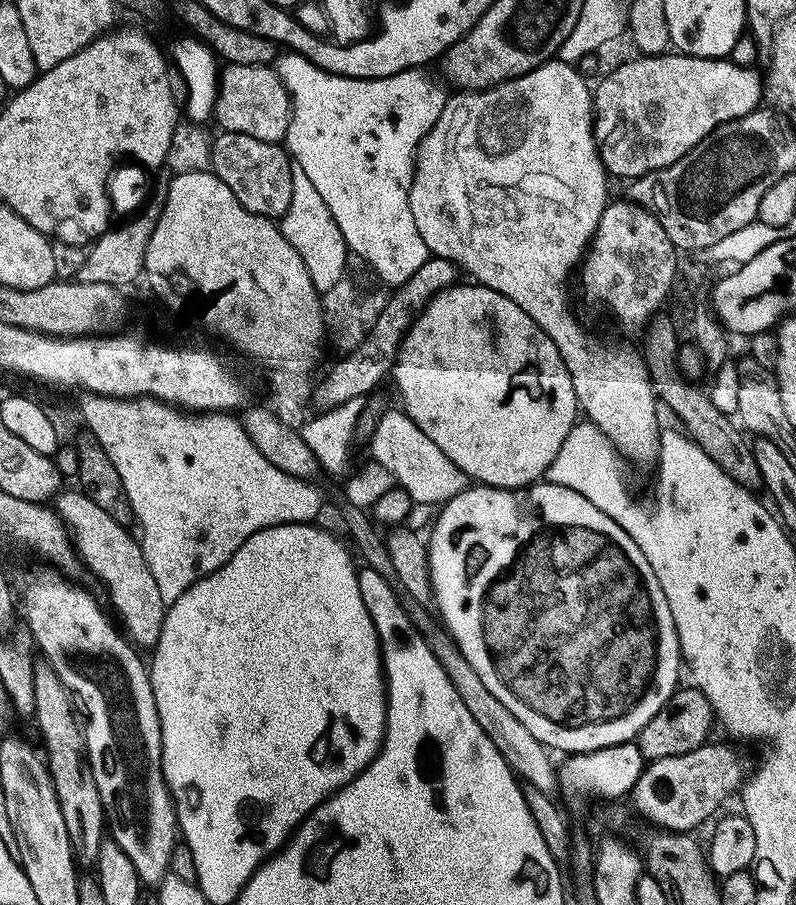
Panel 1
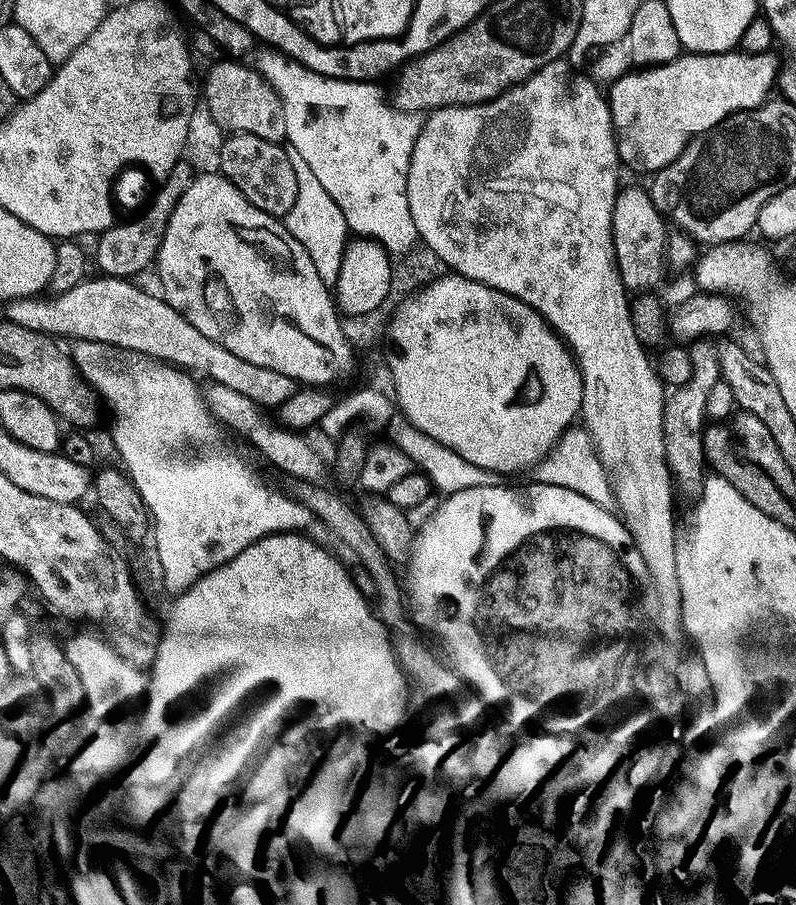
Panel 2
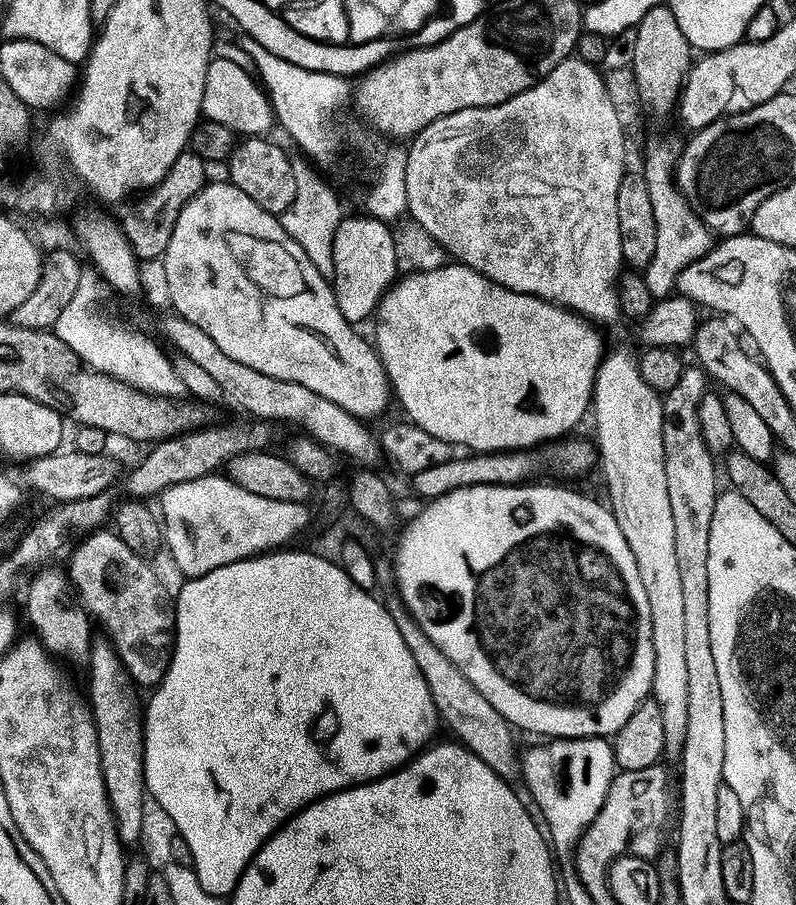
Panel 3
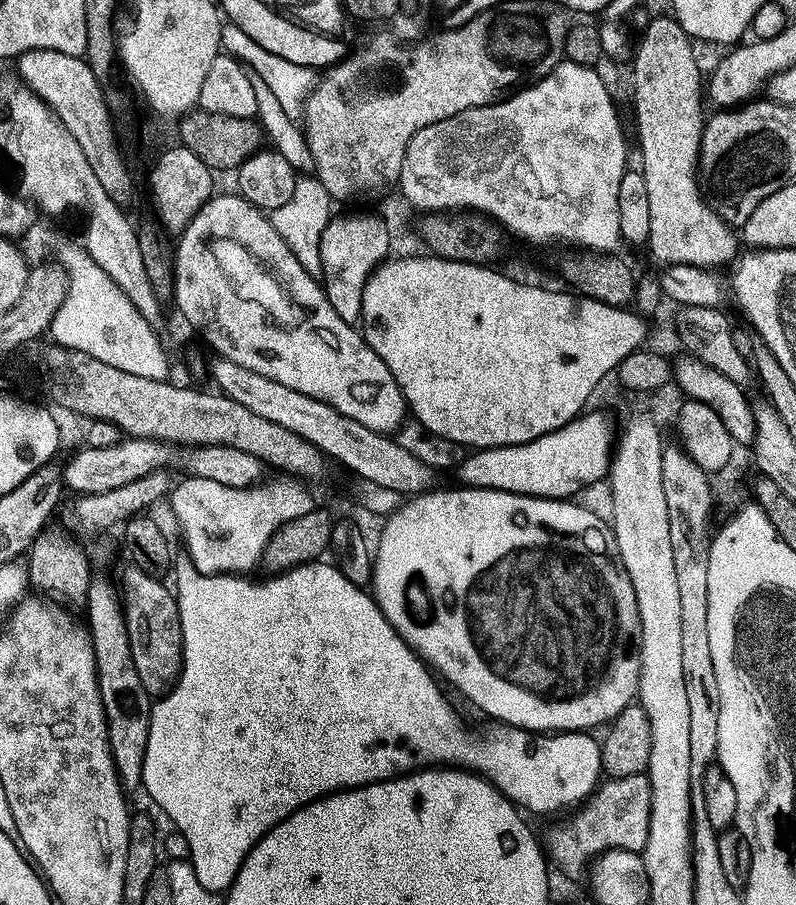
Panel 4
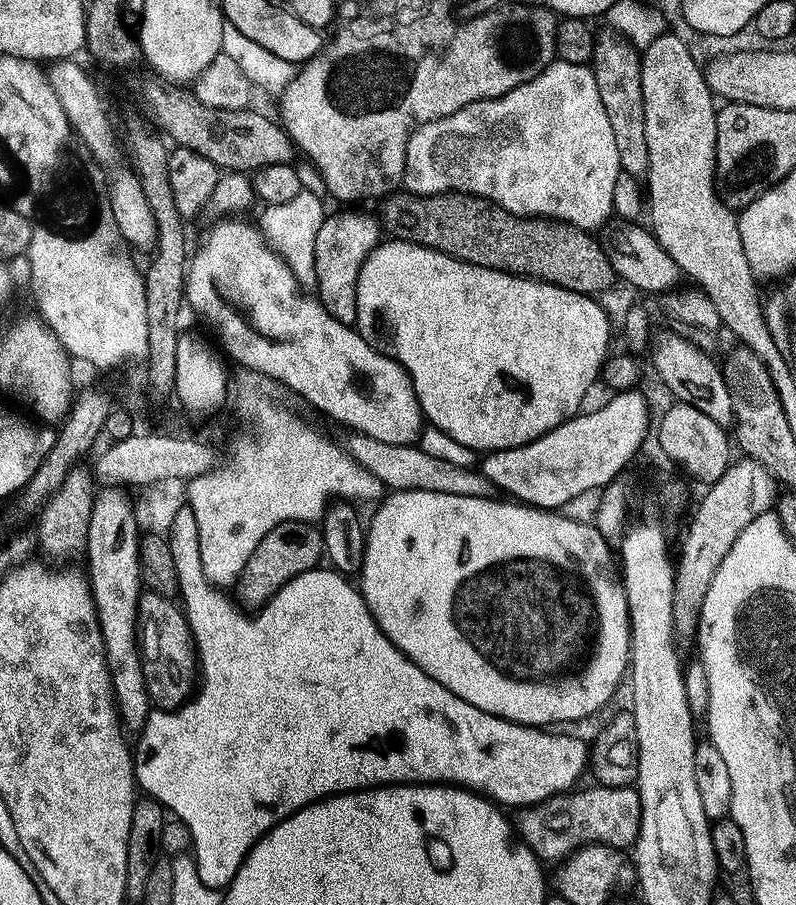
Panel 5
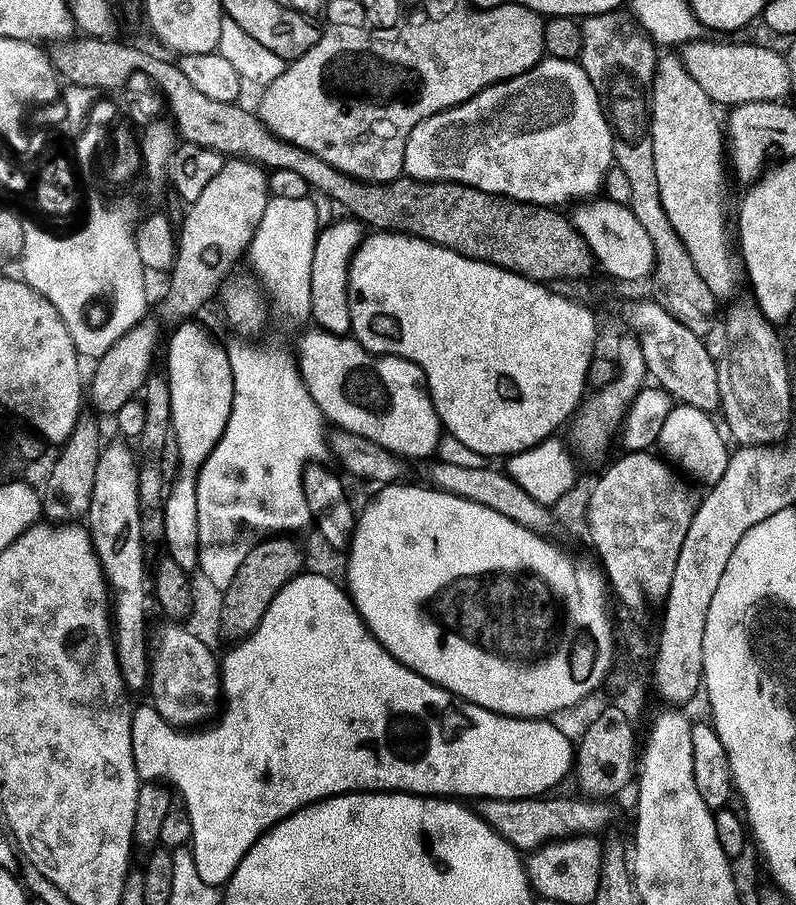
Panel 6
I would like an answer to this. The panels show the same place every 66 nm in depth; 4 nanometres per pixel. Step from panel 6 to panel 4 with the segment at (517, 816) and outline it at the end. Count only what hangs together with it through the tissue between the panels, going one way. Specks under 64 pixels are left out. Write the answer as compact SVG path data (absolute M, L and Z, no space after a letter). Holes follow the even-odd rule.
M644 774L605 779L596 791L569 815L573 815L569 820L560 820L549 826L548 833L542 836L547 859L555 867L557 864L570 879L576 880L579 876L581 879L592 861L606 850L617 848L643 853L650 830L651 793L650 782Z

